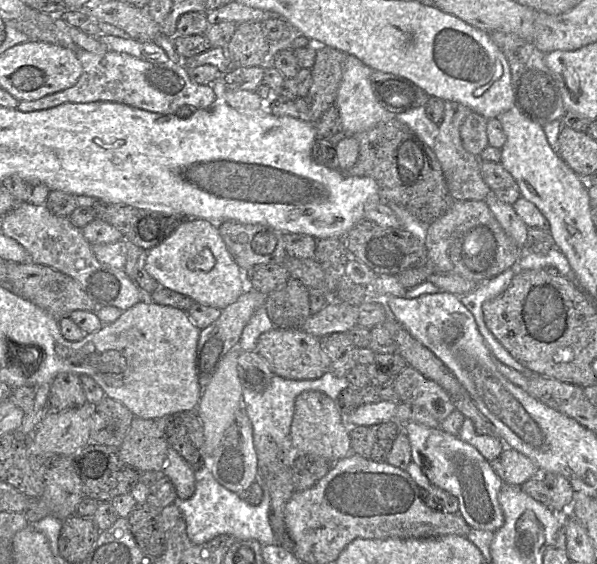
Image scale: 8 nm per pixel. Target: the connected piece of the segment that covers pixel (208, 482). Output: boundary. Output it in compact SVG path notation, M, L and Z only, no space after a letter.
M200 474L194 495L182 500L177 498L175 504L183 513L187 535L192 543L204 544L220 535L231 535L237 540L257 540L262 545L278 545L269 520L270 496L264 488L264 498L260 505L251 505L220 483L210 474Z

